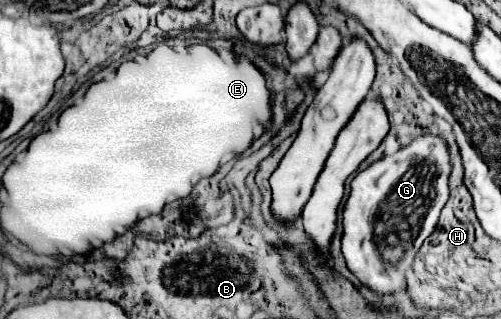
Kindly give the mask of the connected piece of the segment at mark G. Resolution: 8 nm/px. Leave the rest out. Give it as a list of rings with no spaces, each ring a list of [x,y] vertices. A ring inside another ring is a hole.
[[[419,135],[415,137],[407,147],[401,147],[399,151],[395,151],[393,155],[387,155],[375,163],[371,163],[365,171],[359,171],[355,175],[355,179],[351,181],[351,195],[343,207],[343,255],[347,261],[347,267],[351,269],[351,273],[369,289],[373,291],[397,291],[405,285],[405,269],[411,267],[413,257],[407,259],[407,255],[403,251],[411,249],[417,251],[421,247],[421,239],[419,239],[419,223],[417,221],[427,221],[427,225],[437,225],[441,209],[445,207],[447,199],[449,199],[449,175],[451,175],[451,155],[449,155],[449,145],[443,137],[439,135]],[[361,221],[379,221],[375,223],[375,227],[369,233],[361,233]],[[411,221],[411,239],[407,237],[407,229],[397,227],[399,223],[407,223]]]

